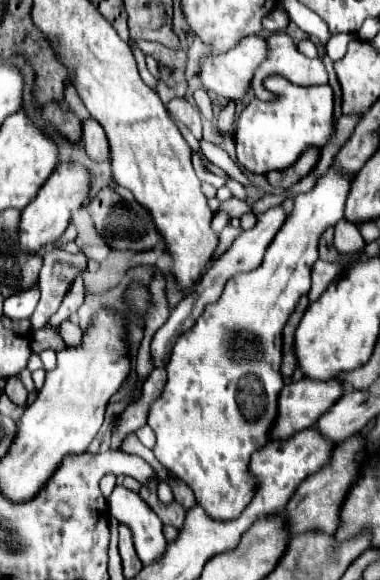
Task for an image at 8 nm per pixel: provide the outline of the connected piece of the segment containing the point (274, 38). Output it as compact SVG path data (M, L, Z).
M275 33L269 39L269 61L265 61L265 65L261 65L261 69L257 69L257 77L253 79L253 91L255 97L265 101L265 87L261 85L269 75L281 75L285 77L289 83L293 85L321 85L323 83L323 63L321 59L307 59L305 55L301 55L295 47L295 43L291 41L291 37L287 37L285 33Z

